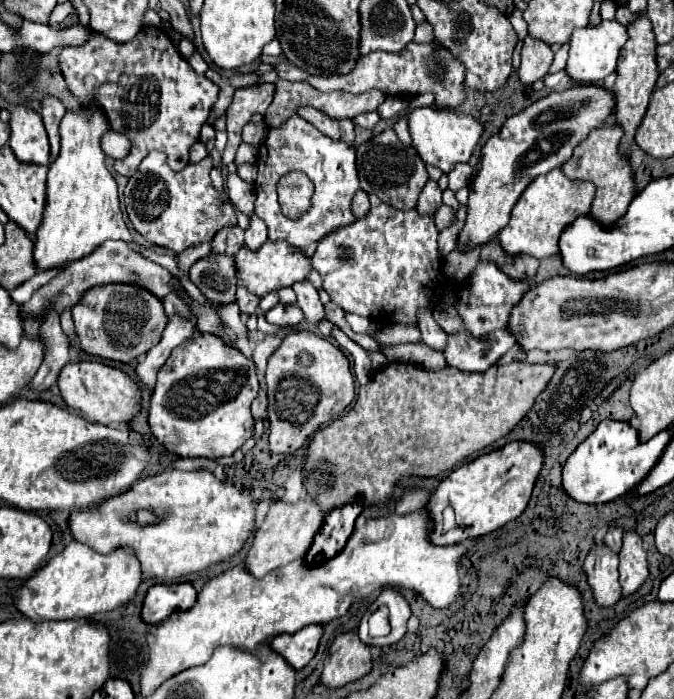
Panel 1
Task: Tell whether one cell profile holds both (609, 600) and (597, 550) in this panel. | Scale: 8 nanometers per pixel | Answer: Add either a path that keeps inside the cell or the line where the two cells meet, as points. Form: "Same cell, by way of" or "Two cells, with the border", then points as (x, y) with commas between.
Same cell, by way of (599, 572)

